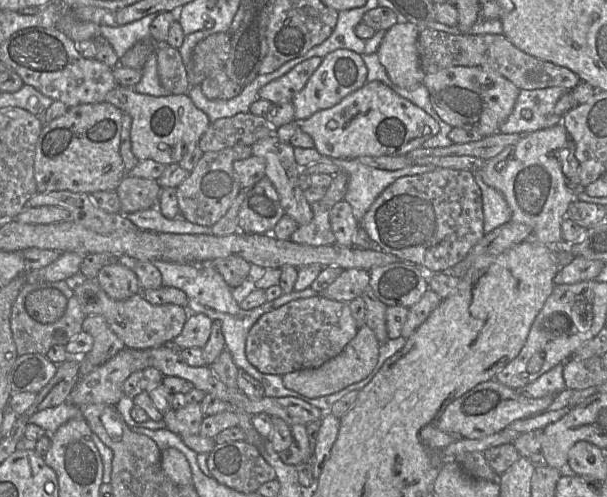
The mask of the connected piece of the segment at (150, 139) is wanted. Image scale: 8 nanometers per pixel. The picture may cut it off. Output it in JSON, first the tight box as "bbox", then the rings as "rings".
{"bbox":[105,85,210,166],"rings":[[[118,85],[106,95],[105,101],[131,117],[131,149],[139,161],[152,159],[166,166],[178,163],[188,148],[197,145],[210,124],[208,116],[193,104],[188,94],[151,96]]]}

